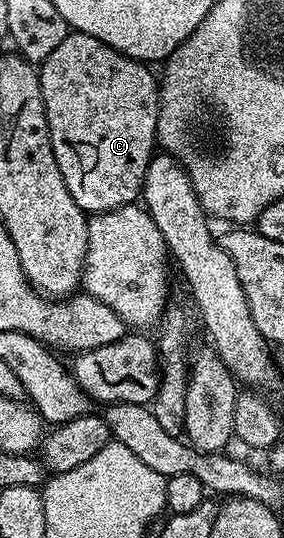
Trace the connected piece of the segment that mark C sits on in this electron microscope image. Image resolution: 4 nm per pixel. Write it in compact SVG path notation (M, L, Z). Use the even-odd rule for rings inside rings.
M70 31L63 39L63 43L59 43L59 47L55 47L55 51L51 51L51 55L47 55L47 59L40 62L41 94L45 104L45 114L49 124L49 138L51 139L51 147L55 155L55 163L59 163L59 171L63 175L63 183L67 183L67 191L71 191L71 199L75 199L75 203L86 215L106 213L124 205L131 205L141 197L141 188L145 185L147 167L149 166L150 159L153 158L155 146L158 144L157 111L159 108L159 81L155 73L153 77L153 73L149 69L152 68L146 62L131 59L127 55L107 47L107 43L103 43L86 33L76 31Z

